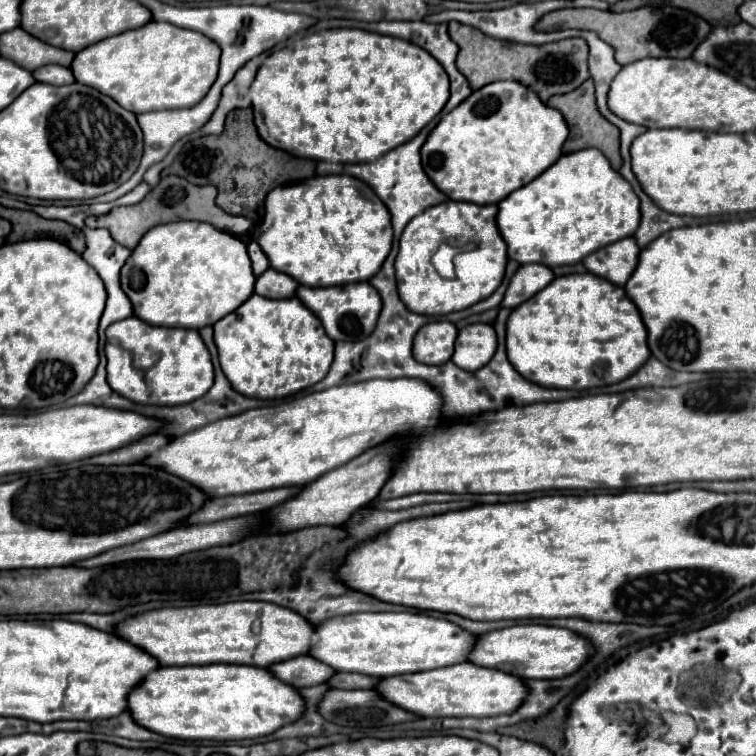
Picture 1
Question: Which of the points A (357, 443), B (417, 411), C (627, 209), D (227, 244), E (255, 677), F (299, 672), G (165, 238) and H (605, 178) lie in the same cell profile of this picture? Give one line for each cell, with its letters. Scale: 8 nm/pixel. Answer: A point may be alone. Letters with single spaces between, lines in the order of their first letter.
A B
C H
D G
E
F

